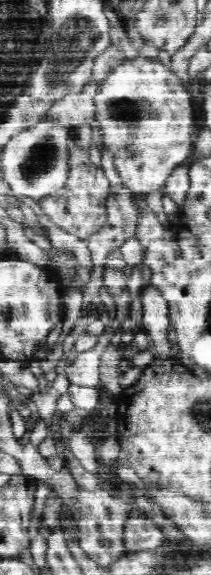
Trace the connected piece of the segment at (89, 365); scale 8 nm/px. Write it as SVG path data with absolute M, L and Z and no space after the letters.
M114 318L110 325L99 335L99 343L90 351L79 353L73 362L69 362L64 368L64 374L71 384L78 384L84 387L95 387L100 379L100 356L105 347L110 344L112 335L120 327L120 322Z

